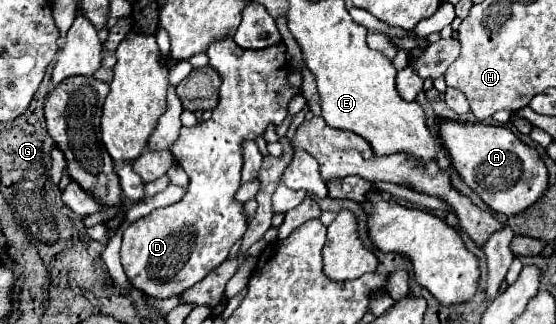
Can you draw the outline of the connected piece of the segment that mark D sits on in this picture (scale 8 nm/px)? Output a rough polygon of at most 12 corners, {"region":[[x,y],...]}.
{"region":[[286,45],[208,47],[208,121],[170,147],[182,201],[122,233],[132,287],[168,299],[246,231],[242,143],[302,93]]}

